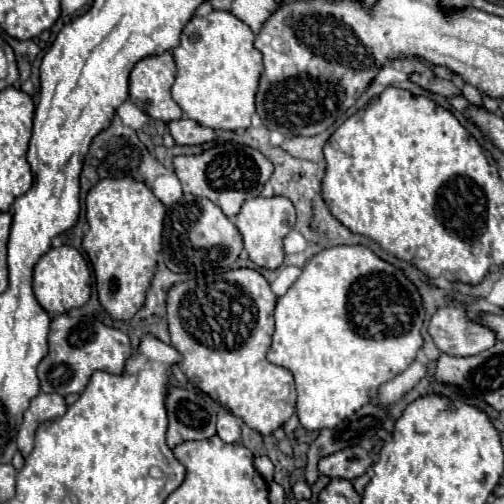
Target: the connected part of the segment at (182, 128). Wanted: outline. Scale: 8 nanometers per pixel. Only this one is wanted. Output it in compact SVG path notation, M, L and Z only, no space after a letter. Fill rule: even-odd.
M179 118L167 124L173 140L177 144L203 144L215 138L215 132L207 126L201 126L199 122L191 118Z

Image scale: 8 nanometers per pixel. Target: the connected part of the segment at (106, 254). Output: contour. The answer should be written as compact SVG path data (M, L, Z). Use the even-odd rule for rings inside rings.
M125 176L99 180L89 190L85 206L89 230L83 236L83 248L93 264L99 302L111 318L129 320L143 308L157 270L165 204L145 182Z

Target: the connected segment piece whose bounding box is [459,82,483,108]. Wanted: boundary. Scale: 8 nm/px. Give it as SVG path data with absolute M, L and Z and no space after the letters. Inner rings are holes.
M459 82L459 86L461 86L463 96L465 96L471 104L483 108L483 96L481 96L481 92L479 92L475 86L471 86L471 84L461 84L461 82Z

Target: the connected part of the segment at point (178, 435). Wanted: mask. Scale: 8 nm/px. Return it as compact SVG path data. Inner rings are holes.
M171 386L165 398L169 428L167 446L173 448L185 440L205 440L215 434L217 404L197 390Z

